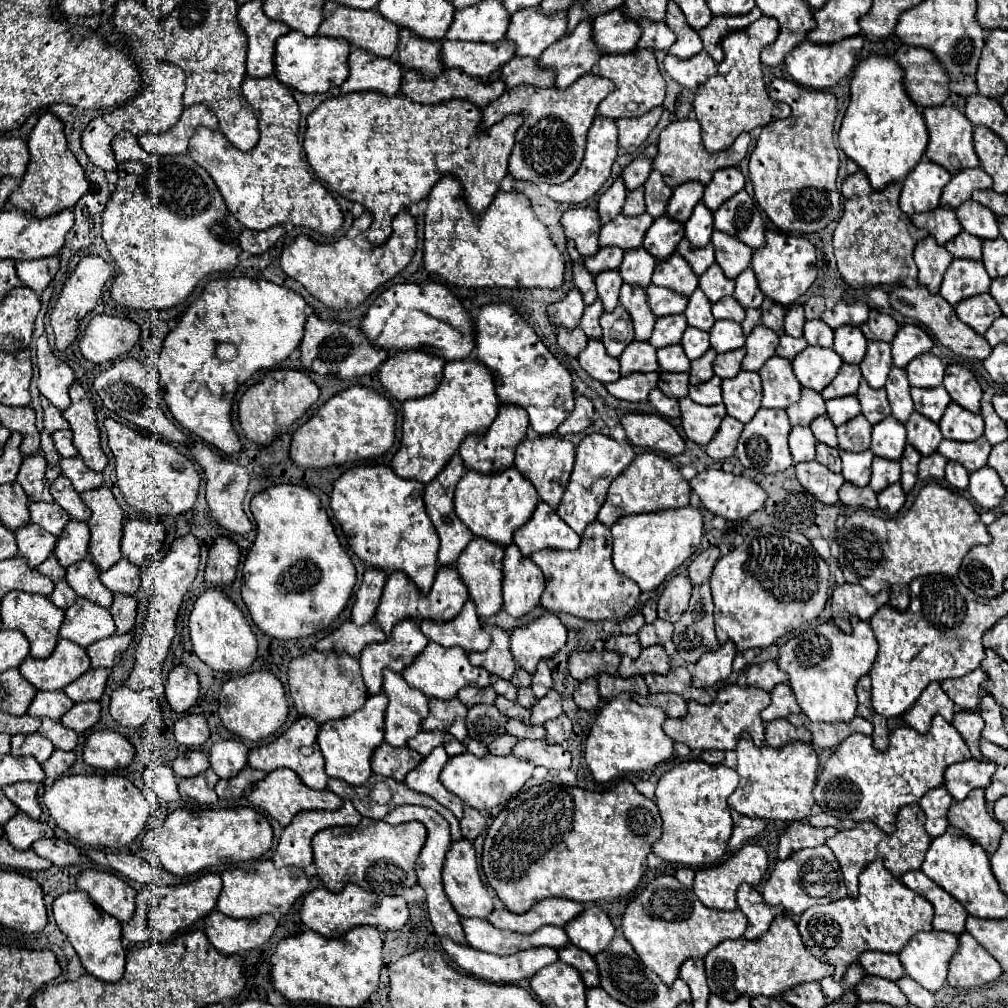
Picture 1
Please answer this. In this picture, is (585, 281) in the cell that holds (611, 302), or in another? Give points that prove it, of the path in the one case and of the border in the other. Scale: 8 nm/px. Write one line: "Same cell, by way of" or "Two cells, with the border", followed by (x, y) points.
Two cells, with the border (595, 275), (598, 299)

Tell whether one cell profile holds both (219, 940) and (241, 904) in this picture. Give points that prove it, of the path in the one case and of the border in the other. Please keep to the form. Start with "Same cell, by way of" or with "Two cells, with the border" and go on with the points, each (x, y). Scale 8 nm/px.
Two cells, with the border (217, 909), (222, 914), (235, 919), (252, 919), (262, 914), (273, 914), (277, 917)

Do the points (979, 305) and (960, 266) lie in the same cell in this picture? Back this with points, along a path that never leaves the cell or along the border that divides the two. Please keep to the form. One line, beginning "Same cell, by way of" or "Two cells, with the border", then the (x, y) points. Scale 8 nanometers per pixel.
Two cells, with the border (955, 307), (958, 305), (958, 302), (961, 302), (963, 299), (978, 296), (978, 294), (989, 293)

